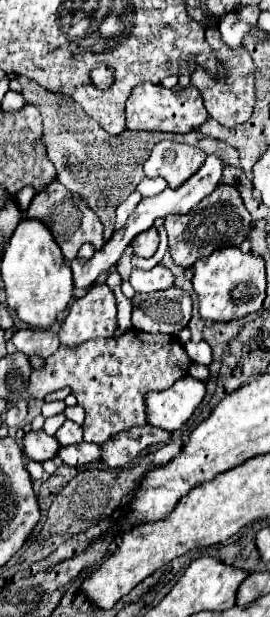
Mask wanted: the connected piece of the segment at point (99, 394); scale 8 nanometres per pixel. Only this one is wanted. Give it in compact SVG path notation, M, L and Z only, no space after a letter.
M133 328L119 338L87 340L87 342L81 342L77 348L65 348L61 344L53 356L45 358L45 364L41 368L31 372L31 382L29 382L27 392L31 398L43 400L49 392L63 388L63 386L71 386L73 394L77 398L77 404L83 406L83 410L87 414L85 422L83 422L83 440L93 442L93 444L103 444L105 440L109 440L111 434L117 434L117 432L127 430L131 426L147 424L143 396L149 390L171 388L175 380L179 380L181 376L187 374L189 366L191 366L191 360L177 338L165 336L165 334L147 334L147 332Z

